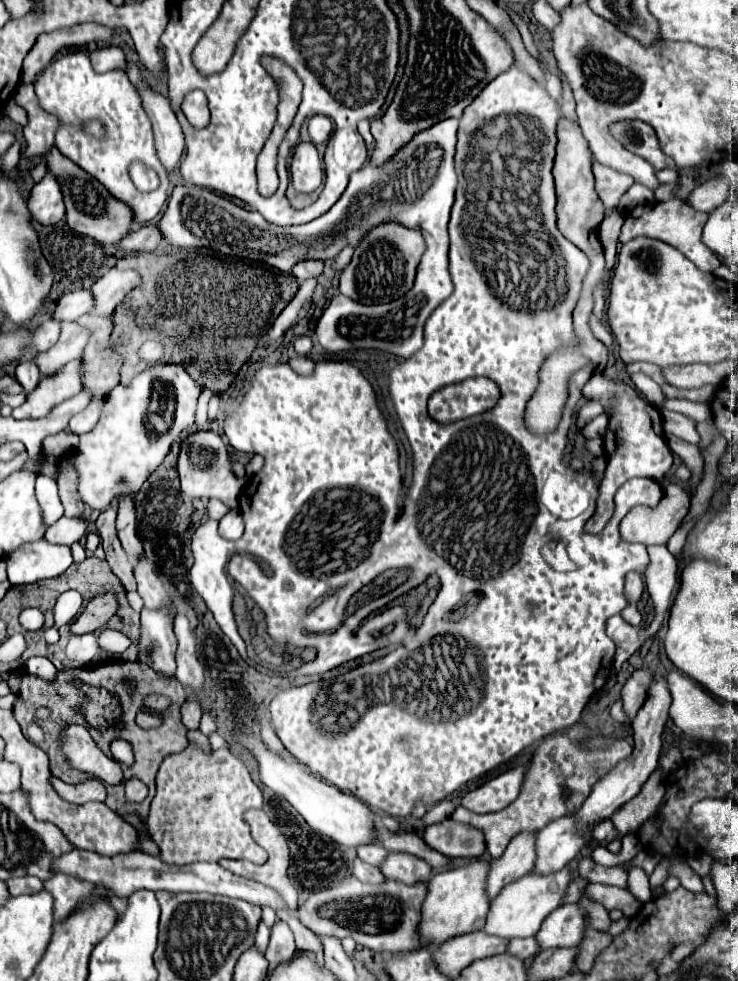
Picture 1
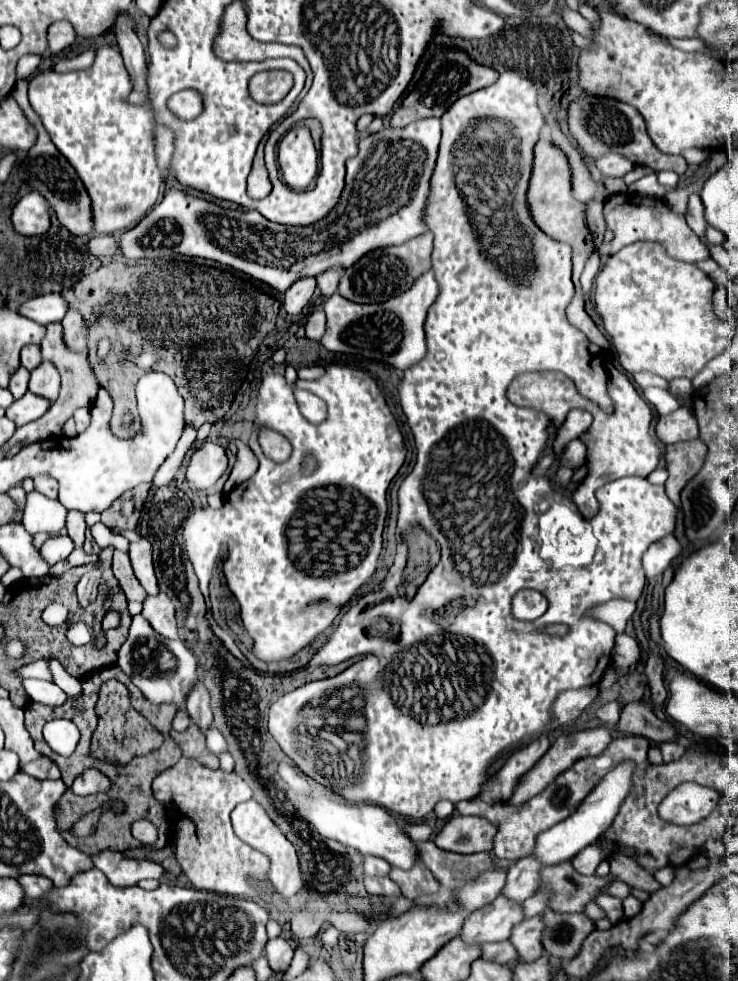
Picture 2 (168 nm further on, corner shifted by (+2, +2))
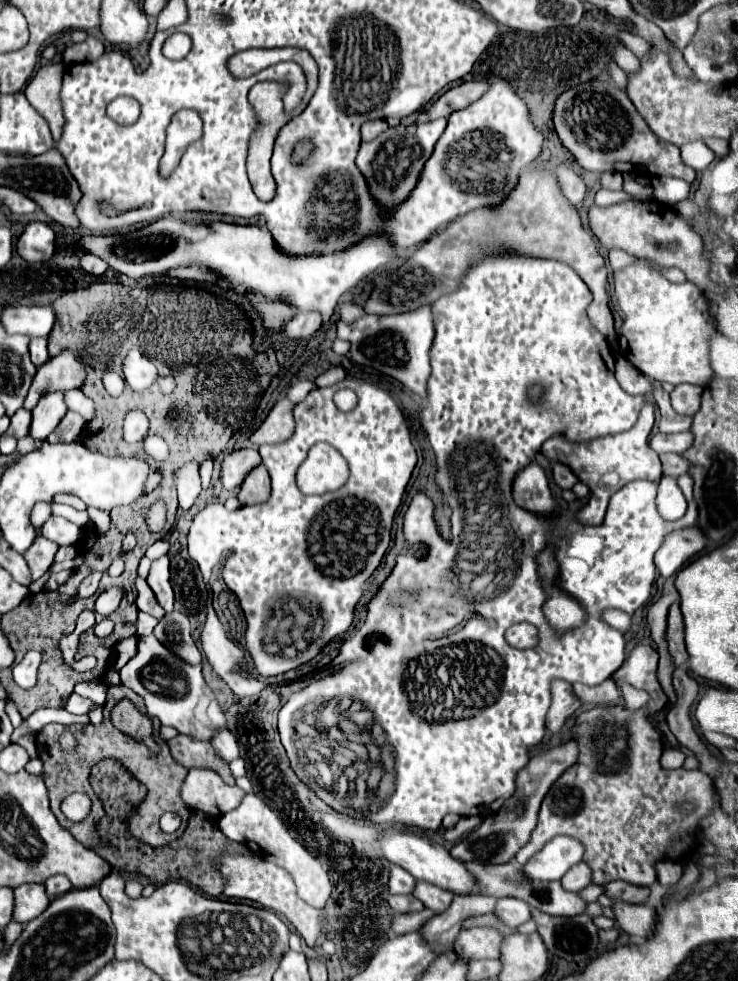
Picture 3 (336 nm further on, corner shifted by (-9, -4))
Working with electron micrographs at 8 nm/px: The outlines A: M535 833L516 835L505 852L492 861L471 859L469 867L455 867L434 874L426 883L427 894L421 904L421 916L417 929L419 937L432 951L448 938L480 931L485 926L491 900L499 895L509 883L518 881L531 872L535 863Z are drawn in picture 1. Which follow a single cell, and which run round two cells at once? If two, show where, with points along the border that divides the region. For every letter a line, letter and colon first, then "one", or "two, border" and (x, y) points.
A: two, border (490, 862), (484, 880), (484, 891), (490, 900)

